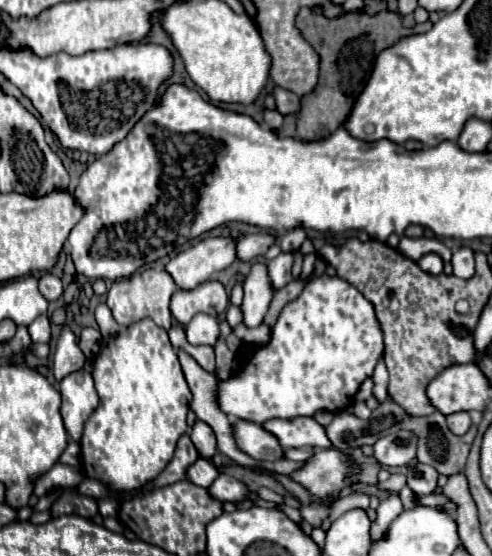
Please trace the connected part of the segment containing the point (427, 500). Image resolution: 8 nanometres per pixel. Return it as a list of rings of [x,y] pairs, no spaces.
[[[430,493],[430,495],[426,495],[426,497],[416,495],[416,503],[418,503],[418,505],[428,505],[428,507],[438,507],[438,505],[442,505],[442,507],[446,507],[450,513],[454,513],[454,505],[452,505],[444,495],[434,495],[434,493]]]

